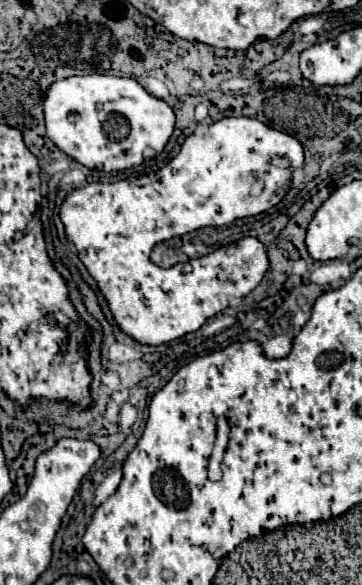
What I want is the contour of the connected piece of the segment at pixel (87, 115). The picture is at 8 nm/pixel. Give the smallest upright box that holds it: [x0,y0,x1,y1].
[43,75,175,171]

